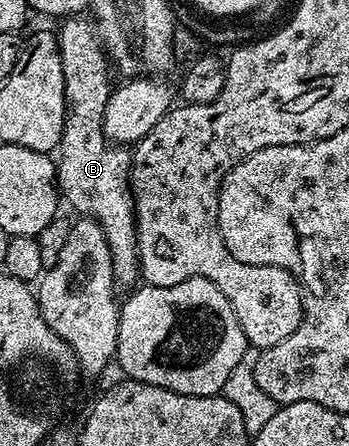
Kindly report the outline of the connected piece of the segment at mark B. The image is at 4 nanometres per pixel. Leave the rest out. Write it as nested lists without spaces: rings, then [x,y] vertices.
[[[67,18],[57,28],[61,70],[65,70],[65,122],[57,149],[57,187],[62,199],[79,211],[80,217],[95,220],[109,242],[116,285],[134,285],[140,279],[139,247],[135,225],[135,197],[131,195],[131,152],[113,144],[103,133],[105,102],[113,91],[113,65],[90,19]]]

